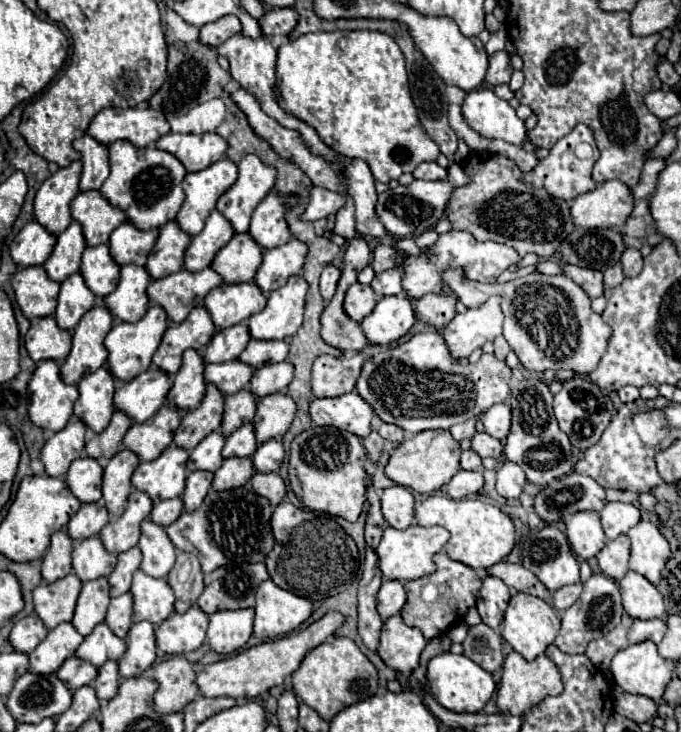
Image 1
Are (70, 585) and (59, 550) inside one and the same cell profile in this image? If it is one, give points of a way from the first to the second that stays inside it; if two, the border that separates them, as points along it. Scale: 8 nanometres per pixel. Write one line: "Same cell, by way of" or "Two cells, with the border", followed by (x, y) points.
Two cells, with the border (43, 582), (53, 583), (54, 581), (62, 579), (62, 577), (66, 577), (66, 575), (69, 575), (71, 572), (73, 572)

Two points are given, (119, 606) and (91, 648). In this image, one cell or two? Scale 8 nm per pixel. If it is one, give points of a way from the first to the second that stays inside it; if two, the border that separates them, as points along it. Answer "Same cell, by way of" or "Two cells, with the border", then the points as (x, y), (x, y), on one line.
Two cells, with the border (105, 622), (108, 624), (108, 627), (110, 627), (110, 629), (112, 629), (112, 631), (116, 635), (118, 635), (118, 637), (123, 637), (126, 639)

